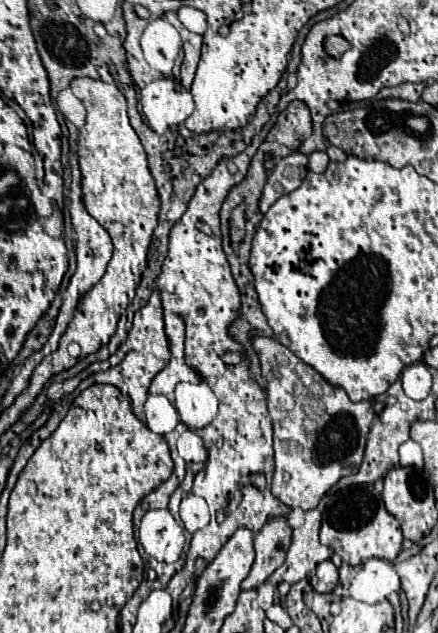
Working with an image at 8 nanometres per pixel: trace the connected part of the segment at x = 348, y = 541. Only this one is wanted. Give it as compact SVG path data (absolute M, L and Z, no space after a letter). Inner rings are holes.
M352 485L330 497L322 515L320 543L338 553L342 561L360 565L370 557L396 559L402 547L402 531L398 519L386 511L384 501L374 485Z

